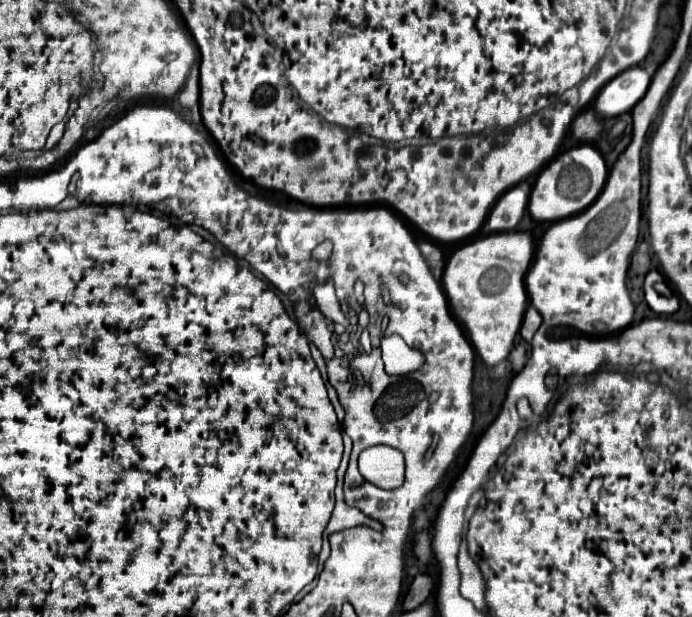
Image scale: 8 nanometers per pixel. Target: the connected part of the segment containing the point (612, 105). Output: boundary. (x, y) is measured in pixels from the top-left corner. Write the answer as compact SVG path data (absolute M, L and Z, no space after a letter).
M633 66L621 74L617 74L611 82L607 82L593 100L593 108L599 116L619 116L631 110L647 92L651 76L641 66Z

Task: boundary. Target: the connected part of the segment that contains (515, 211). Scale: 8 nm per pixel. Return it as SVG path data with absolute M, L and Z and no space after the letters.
M515 186L495 202L487 216L487 226L493 232L507 232L517 226L523 214L525 214L525 192L519 186Z

